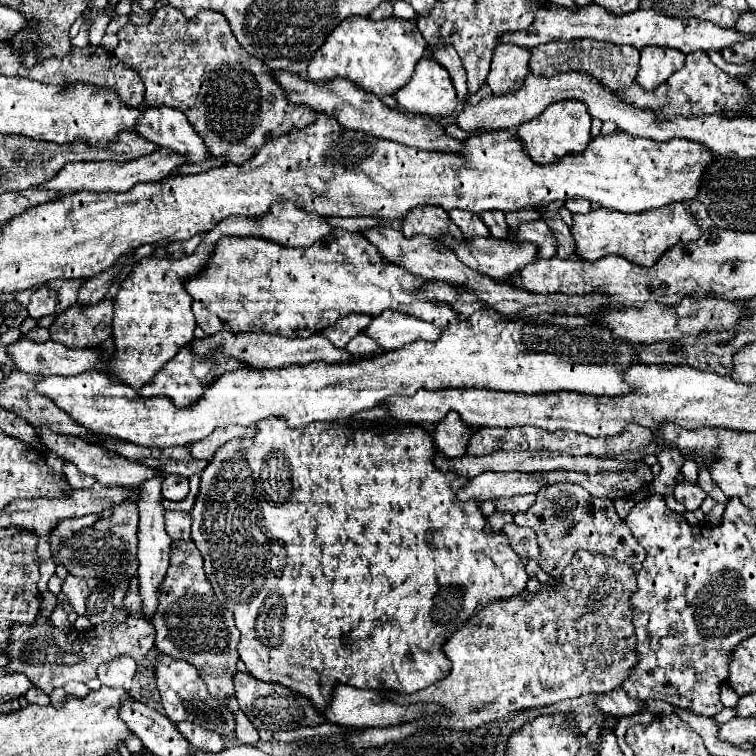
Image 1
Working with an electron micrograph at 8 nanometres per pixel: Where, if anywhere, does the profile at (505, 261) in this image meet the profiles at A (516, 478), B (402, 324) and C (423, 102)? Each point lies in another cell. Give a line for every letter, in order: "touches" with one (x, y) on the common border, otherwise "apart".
A: apart
B: apart
C: apart

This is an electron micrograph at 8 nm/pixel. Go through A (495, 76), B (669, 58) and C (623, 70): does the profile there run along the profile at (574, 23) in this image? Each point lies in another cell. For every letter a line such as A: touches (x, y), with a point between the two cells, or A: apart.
A: touches (514, 44)
B: touches (665, 47)
C: touches (589, 38)

